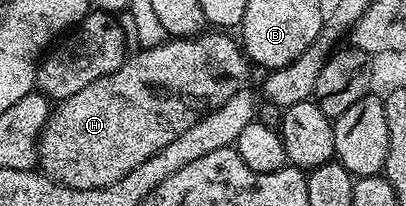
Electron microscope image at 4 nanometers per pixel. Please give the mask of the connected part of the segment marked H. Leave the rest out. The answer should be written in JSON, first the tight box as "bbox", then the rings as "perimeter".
{"bbox":[38,32,250,189],"perimeter":[[[201,32],[190,38],[173,38],[169,37],[163,43],[156,47],[148,49],[137,49],[137,54],[125,57],[122,65],[114,72],[110,72],[106,76],[102,76],[98,80],[94,80],[90,84],[86,84],[82,88],[82,92],[74,92],[74,96],[63,99],[59,103],[60,106],[51,111],[48,116],[48,123],[44,126],[44,131],[40,133],[40,144],[38,147],[38,166],[43,173],[49,178],[54,179],[58,184],[62,184],[66,188],[74,189],[102,189],[114,181],[120,180],[122,176],[126,176],[128,172],[142,164],[144,160],[154,156],[160,149],[170,144],[172,140],[178,138],[185,132],[186,128],[194,125],[204,114],[210,113],[214,109],[218,109],[220,105],[226,104],[230,100],[230,96],[234,96],[236,90],[243,87],[248,82],[248,64],[250,58],[242,49],[241,43],[235,37],[232,38],[228,32]]]}

